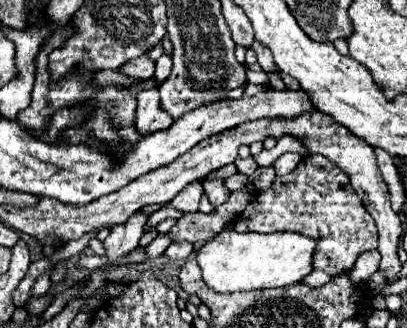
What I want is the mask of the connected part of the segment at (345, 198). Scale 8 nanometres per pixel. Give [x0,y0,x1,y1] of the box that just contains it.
[234,155,378,275]

